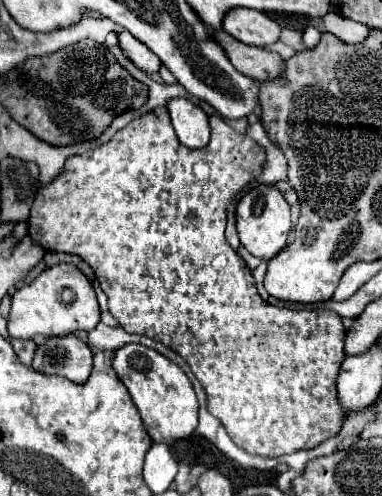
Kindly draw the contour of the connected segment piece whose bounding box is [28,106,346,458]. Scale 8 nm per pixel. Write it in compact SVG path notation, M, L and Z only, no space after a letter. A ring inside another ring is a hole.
M158 106L152 112L146 112L138 116L136 120L132 120L124 130L116 132L106 144L98 146L96 150L70 156L64 164L64 172L56 176L50 184L38 190L36 200L32 204L30 218L28 218L28 236L34 242L38 242L44 250L68 252L86 260L96 272L98 282L104 294L108 296L108 308L112 316L120 322L120 326L130 334L142 334L142 336L162 342L164 346L178 352L190 364L194 376L200 380L200 384L204 386L208 394L208 412L224 424L228 436L232 438L236 446L240 446L248 454L256 454L264 458L278 458L284 454L292 454L296 450L310 450L318 446L320 442L336 436L342 428L342 422L346 420L336 400L336 376L338 376L342 360L346 358L344 354L346 328L342 326L340 316L332 310L292 310L292 308L266 304L260 298L254 276L250 274L250 268L226 242L224 228L226 228L226 206L230 198L236 196L248 182L252 182L260 174L266 156L264 156L264 150L254 140L250 140L250 136L232 130L222 118L210 116L210 128L212 128L212 136L206 148L200 148L200 150L186 148L184 144L180 144L172 128L168 108Z

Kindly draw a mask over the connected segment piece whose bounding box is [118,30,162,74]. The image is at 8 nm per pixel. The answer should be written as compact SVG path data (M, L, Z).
M120 32L118 34L118 46L124 52L124 56L142 72L154 74L160 70L162 62L158 60L158 56L154 52L150 52L150 48L146 48L140 40L136 40L130 32Z

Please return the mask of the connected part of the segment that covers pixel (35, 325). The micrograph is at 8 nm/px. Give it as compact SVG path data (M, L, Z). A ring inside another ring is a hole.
M58 264L46 268L30 284L22 286L12 296L12 310L8 316L8 332L18 340L32 340L36 336L64 336L78 330L94 330L100 322L100 308L92 282L74 264Z

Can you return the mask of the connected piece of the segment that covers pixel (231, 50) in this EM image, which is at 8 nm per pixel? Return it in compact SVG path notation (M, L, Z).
M224 30L212 32L212 36L224 48L232 66L248 78L254 78L254 80L262 82L262 80L278 76L284 68L284 60L280 60L278 54L274 54L266 48L256 48L256 46L242 44L240 40L234 40Z

